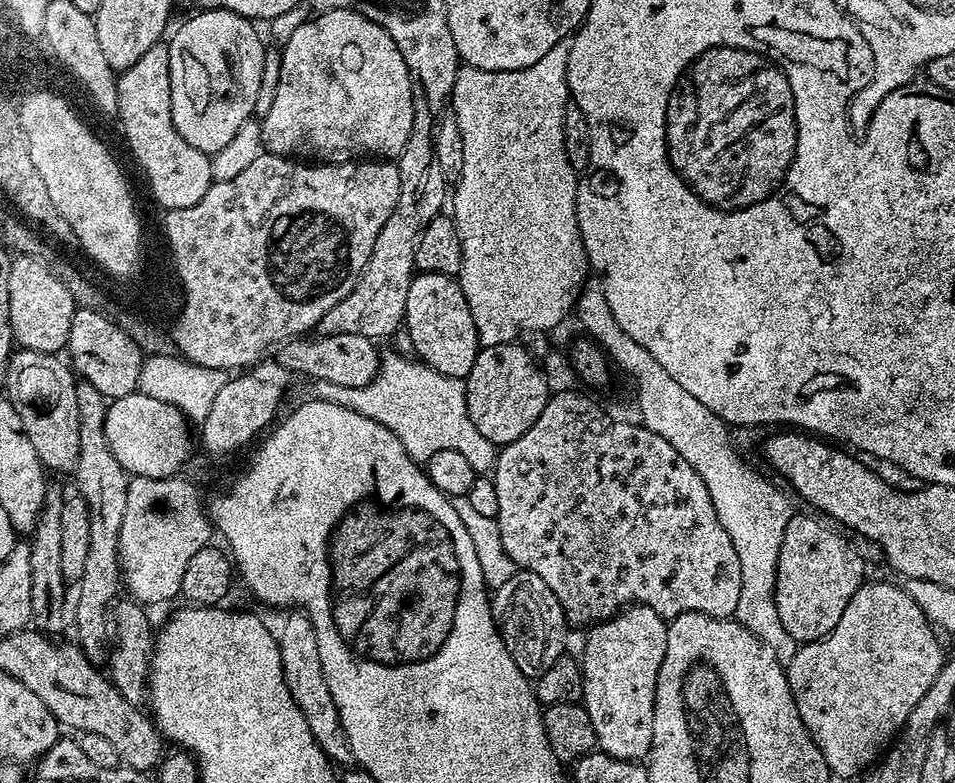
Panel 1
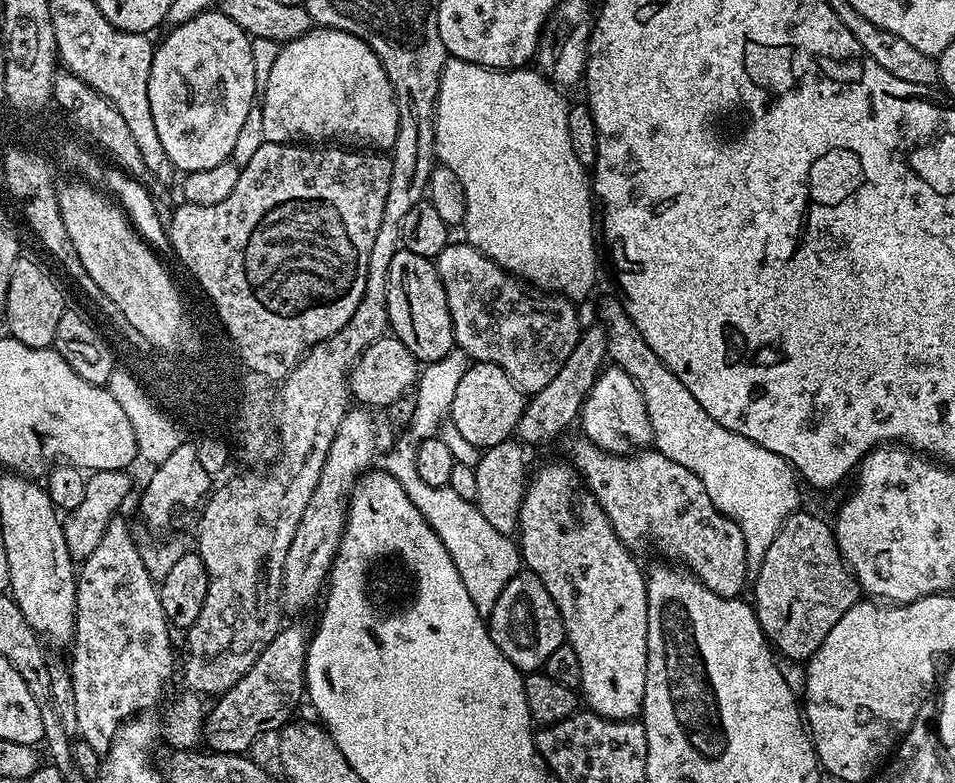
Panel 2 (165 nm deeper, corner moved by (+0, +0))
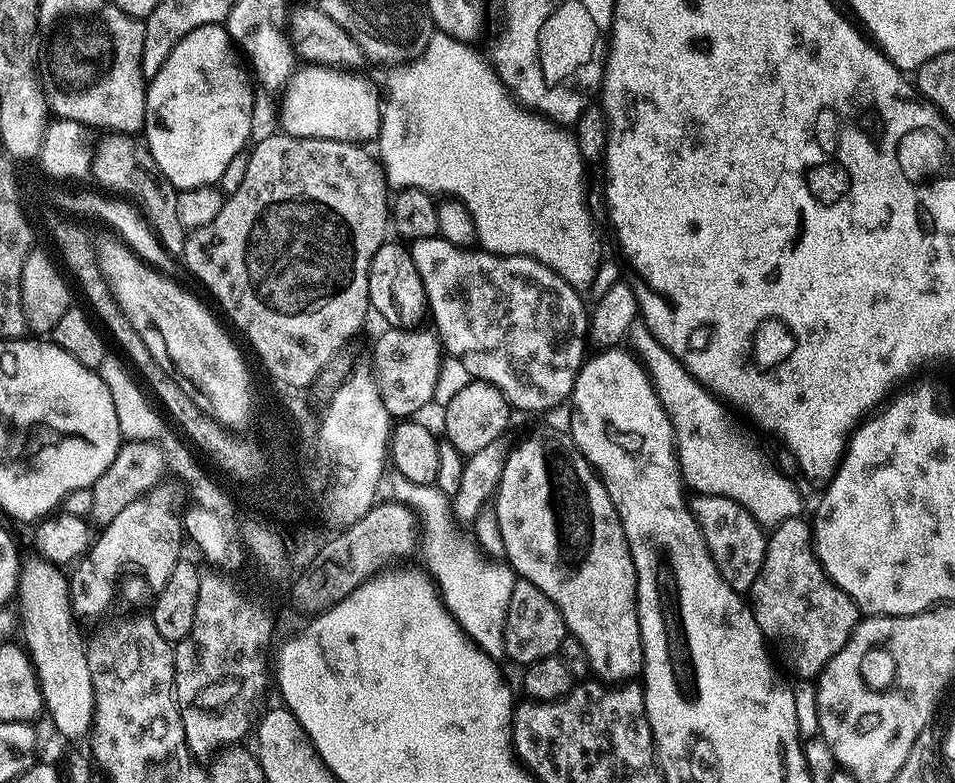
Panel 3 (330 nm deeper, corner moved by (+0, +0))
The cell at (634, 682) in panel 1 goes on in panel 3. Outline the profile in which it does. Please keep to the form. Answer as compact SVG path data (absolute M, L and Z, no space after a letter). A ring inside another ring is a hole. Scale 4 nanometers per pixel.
M536 428L532 432L532 436L526 437L513 452L511 449L505 455L504 469L500 475L500 484L496 488L494 497L494 509L502 541L505 543L507 563L519 579L528 580L534 586L538 586L538 590L542 590L542 594L546 594L546 598L550 598L550 602L554 602L554 606L558 606L564 619L565 629L571 635L576 636L578 642L582 642L582 646L588 654L591 671L597 677L608 682L624 682L629 678L639 677L644 667L644 647L640 637L640 615L636 609L636 567L632 561L628 539L624 533L624 523L620 521L620 515L614 502L608 497L603 479L597 475L586 457L580 453L578 446L567 431L559 432L556 428Z

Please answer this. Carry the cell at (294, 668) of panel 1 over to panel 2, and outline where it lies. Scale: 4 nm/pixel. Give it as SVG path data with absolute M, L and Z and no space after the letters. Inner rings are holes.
M349 407L348 413L342 418L342 426L338 426L338 434L334 434L334 442L330 442L318 486L306 510L302 510L302 522L298 522L298 530L294 530L294 542L290 542L290 550L286 550L286 566L282 566L280 591L280 607L285 613L306 611L315 602L316 595L325 591L332 561L336 559L340 540L344 536L346 509L352 489L356 487L357 479L373 467L376 424L367 414L363 407Z

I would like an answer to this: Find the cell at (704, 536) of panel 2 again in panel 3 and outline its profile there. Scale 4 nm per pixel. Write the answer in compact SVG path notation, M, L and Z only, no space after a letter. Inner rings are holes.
M701 496L694 500L696 520L700 523L702 534L706 538L708 552L714 558L722 578L736 592L747 593L762 570L766 558L768 536L765 529L738 502L725 496Z

